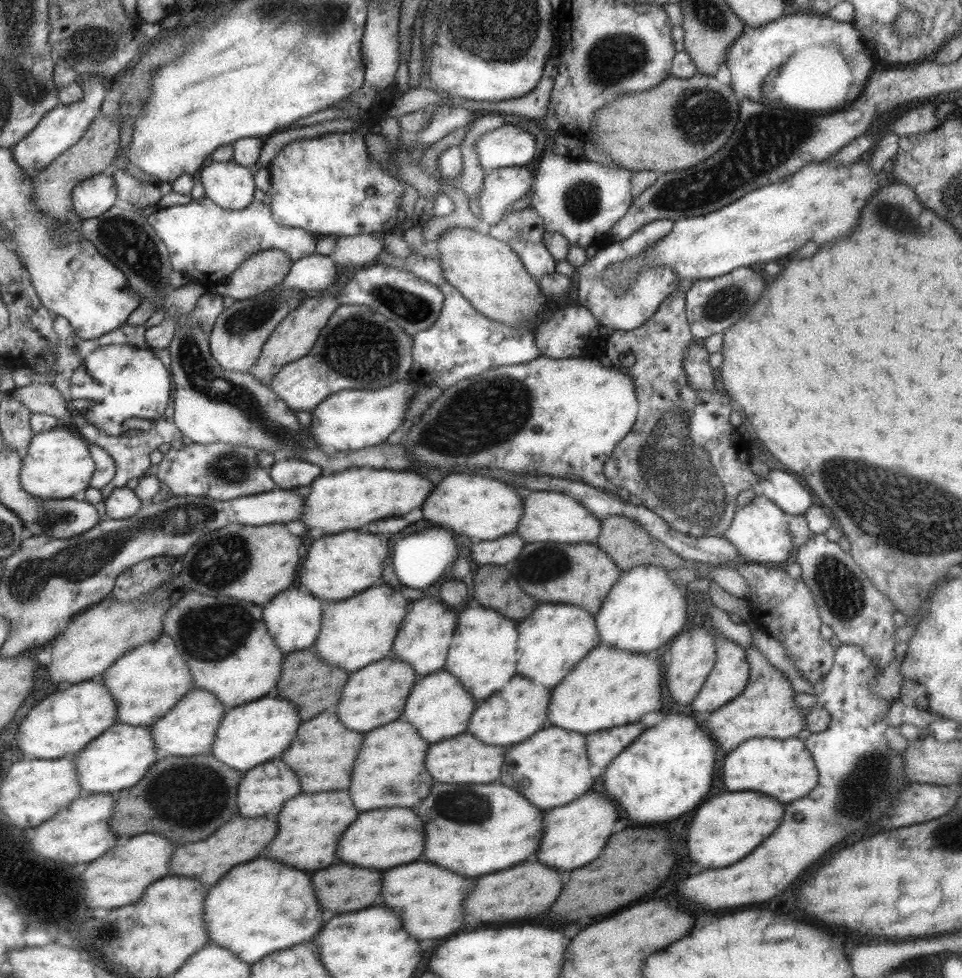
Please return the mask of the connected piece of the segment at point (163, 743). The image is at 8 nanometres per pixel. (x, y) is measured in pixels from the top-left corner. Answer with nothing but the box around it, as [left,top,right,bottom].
[152,689,230,758]

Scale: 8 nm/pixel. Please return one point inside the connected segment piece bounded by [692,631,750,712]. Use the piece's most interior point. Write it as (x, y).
(728, 678)

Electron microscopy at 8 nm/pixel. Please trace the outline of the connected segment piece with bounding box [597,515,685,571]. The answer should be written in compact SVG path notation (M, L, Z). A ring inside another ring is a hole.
M614 515L602 518L601 533L597 538L597 546L614 559L621 571L630 570L634 566L644 564L654 564L654 566L660 566L660 568L666 568L670 571L675 568L684 568L685 564L684 558L678 556L676 552L672 552L670 548L667 548L654 536L650 536L636 520L632 520L628 516Z

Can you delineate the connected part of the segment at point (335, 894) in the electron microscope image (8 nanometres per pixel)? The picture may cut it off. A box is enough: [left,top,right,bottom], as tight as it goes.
[312,864,382,912]

